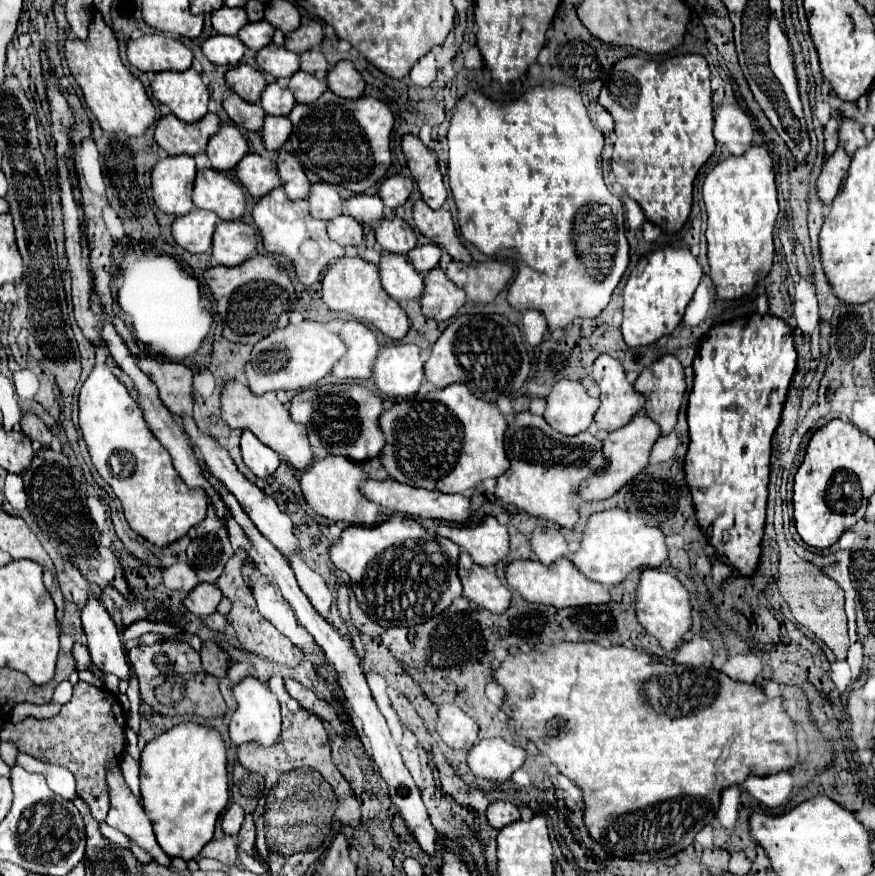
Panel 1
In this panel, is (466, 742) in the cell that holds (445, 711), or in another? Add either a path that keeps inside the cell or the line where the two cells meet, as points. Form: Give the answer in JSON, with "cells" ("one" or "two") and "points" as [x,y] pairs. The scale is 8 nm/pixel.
{"cells":"one","points":[[463,732]]}

